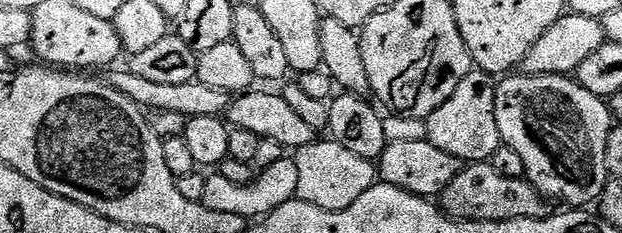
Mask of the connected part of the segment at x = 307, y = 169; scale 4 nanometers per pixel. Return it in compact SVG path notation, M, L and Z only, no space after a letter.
M317 139L311 145L295 150L294 160L298 167L296 197L326 211L350 207L354 199L362 199L364 192L378 181L378 169L373 162L362 159L362 155L353 155L331 139Z

